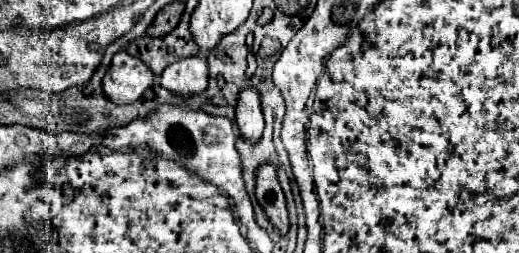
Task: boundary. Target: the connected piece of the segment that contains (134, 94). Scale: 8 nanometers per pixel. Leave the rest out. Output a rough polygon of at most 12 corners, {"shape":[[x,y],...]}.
{"shape":[[121,50],[103,76],[103,92],[121,106],[139,100],[155,76]]}

